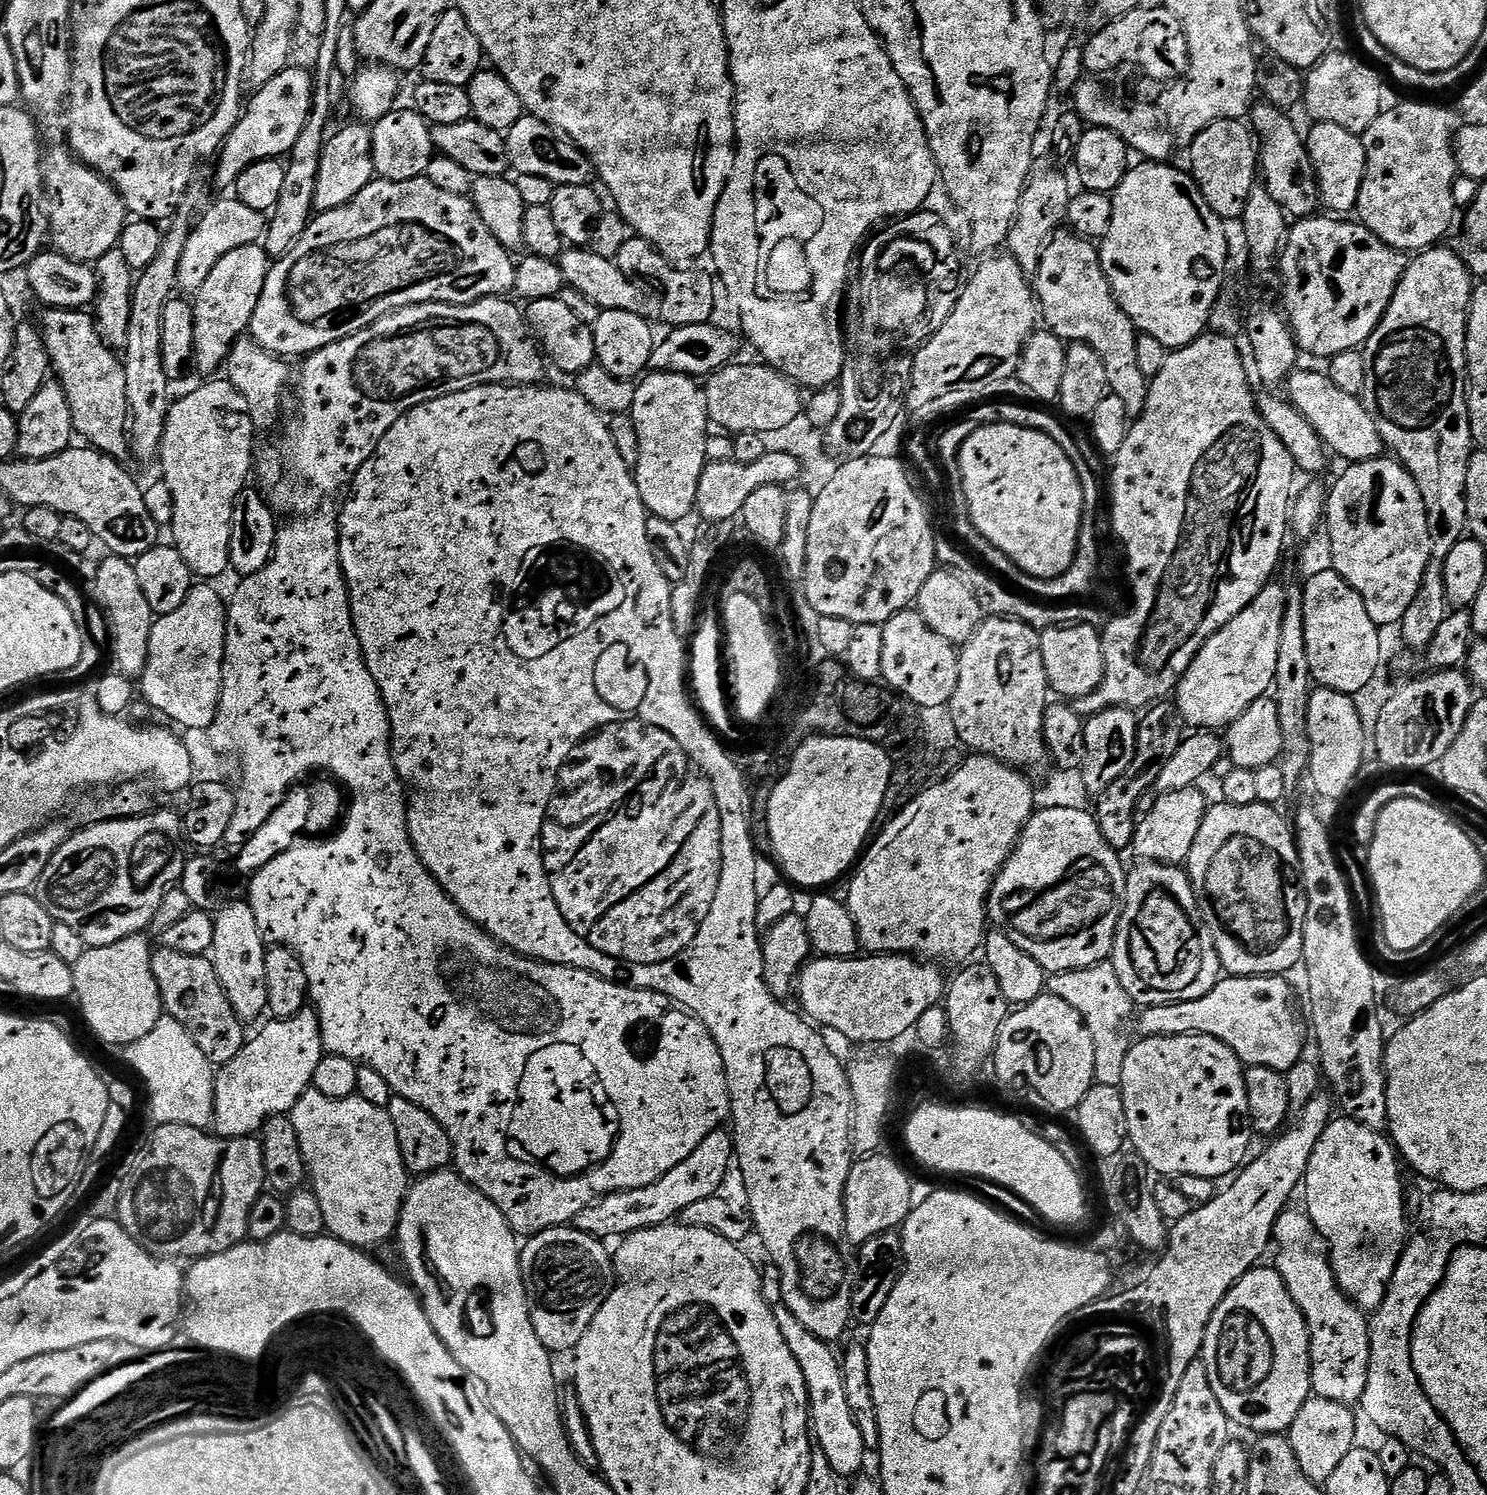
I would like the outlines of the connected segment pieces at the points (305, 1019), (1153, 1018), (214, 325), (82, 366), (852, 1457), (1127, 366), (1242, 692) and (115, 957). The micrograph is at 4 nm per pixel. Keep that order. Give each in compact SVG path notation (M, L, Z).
M305 1010L288 1020L269 1019L269 1024L249 1039L244 1049L230 1062L219 1065L216 1073L216 1090L214 1096L214 1132L217 1136L252 1136L259 1133L265 1122L275 1116L291 1113L292 1107L302 1098L302 1094L312 1087L314 1069L318 1062L326 1055L322 1034L320 1033L320 1019L315 1011Z
M1283 975L1279 976L1228 976L1221 980L1211 988L1210 991L1202 998L1194 998L1186 1002L1174 1002L1173 1004L1149 1004L1143 1009L1144 1012L1135 1017L1134 1028L1141 1037L1146 1036L1209 1036L1210 1038L1218 1038L1218 1042L1222 1042L1226 1046L1230 1046L1230 1050L1234 1050L1234 1054L1240 1059L1241 1064L1245 1066L1262 1066L1263 1068L1273 1068L1275 1072L1287 1074L1292 1067L1305 1055L1304 1052L1304 1028L1306 1032L1306 1024L1300 1021L1300 1016L1296 1013L1296 1004L1292 1001L1292 988L1287 984Z
M263 243L238 246L210 270L206 282L194 293L194 368L195 371L216 374L231 357L232 346L251 329L254 306L262 298L262 286L270 267L270 257Z
M45 307L43 311L40 320L38 319L38 327L44 336L51 371L55 375L56 372L60 375L57 376L58 382L63 386L66 398L70 402L70 414L75 435L79 439L81 436L84 439L81 441L87 442L97 452L105 452L113 458L124 458L124 455L127 457L130 452L130 413L126 398L126 374L121 357L117 353L116 356L112 353L115 351L101 336L95 319L87 311L49 307Z
M783 1306L775 1309L778 1330L782 1330L782 1338L786 1338L786 1346L790 1346L790 1354L794 1354L794 1362L802 1366L802 1378L806 1378L808 1391L808 1410L810 1413L810 1431L818 1450L826 1454L826 1462L836 1471L837 1476L855 1477L864 1464L864 1439L862 1430L858 1430L858 1422L854 1422L854 1414L850 1414L850 1405L846 1403L846 1386L842 1386L842 1370L840 1356L827 1340L818 1338L790 1314Z
M1057 230L1042 250L1042 262L1034 274L1034 295L1047 331L1059 340L1090 346L1106 366L1106 382L1111 395L1126 406L1129 418L1144 413L1149 377L1142 374L1134 351L1138 335L1134 322L1118 306L1110 282L1102 270L1100 249L1089 237L1071 230Z
M1269 582L1226 626L1198 650L1174 689L1174 703L1185 725L1196 730L1224 730L1254 702L1273 691L1278 670L1278 642L1288 593L1285 585Z
M141 934L122 938L110 946L88 948L78 958L72 973L76 979L75 999L80 999L84 1020L92 1032L108 1044L127 1046L146 1038L165 1015L164 1003L152 969L154 944Z

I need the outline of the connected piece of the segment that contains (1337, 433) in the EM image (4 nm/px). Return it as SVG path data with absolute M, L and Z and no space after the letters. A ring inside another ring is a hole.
M1297 370L1286 381L1287 399L1314 426L1324 442L1324 447L1333 457L1341 456L1344 462L1375 460L1385 455L1384 439L1380 436L1374 418L1364 408L1364 401L1359 396L1346 394L1338 390L1334 382L1323 371L1303 372Z

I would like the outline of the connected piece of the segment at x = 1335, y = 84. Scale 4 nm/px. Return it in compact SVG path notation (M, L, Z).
M1333 50L1328 52L1310 69L1304 80L1304 92L1302 104L1308 107L1308 112L1316 122L1334 122L1334 126L1342 126L1346 130L1362 134L1378 118L1385 107L1384 101L1384 80L1375 72L1377 69L1371 63L1363 64L1356 56L1351 56L1348 52Z

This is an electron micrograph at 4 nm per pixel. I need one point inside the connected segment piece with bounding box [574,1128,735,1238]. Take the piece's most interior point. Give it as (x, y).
(701, 1175)

